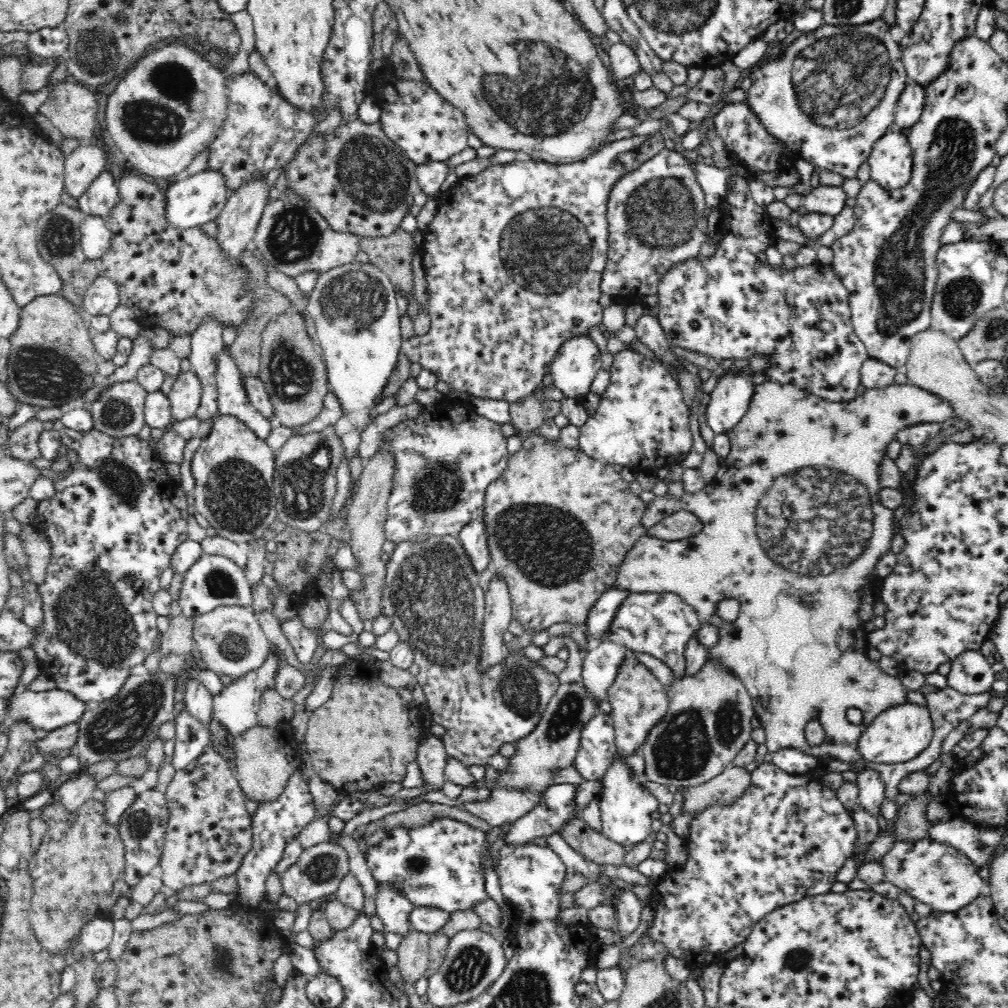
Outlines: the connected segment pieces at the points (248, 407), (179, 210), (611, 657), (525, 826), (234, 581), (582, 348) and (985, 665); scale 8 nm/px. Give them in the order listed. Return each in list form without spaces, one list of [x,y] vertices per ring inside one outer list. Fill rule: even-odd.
[[[224,345],[220,354],[214,358],[219,414],[236,416],[256,435],[265,440],[272,428],[272,423],[258,413],[249,402],[245,390],[245,377],[240,373],[229,348]]]
[[[204,170],[192,176],[184,176],[176,183],[168,185],[164,191],[165,218],[174,227],[182,230],[199,228],[212,222],[227,203],[230,192],[224,186],[224,177],[219,172]]]
[[[604,636],[586,650],[582,681],[598,701],[606,699],[608,687],[614,682],[621,660],[630,650],[624,643]]]
[[[576,785],[548,786],[544,791],[542,804],[534,808],[532,812],[522,816],[512,827],[506,844],[526,844],[534,838],[559,834],[566,822],[574,816],[574,793]]]
[[[203,554],[185,573],[182,590],[177,598],[186,617],[198,617],[222,606],[252,605],[252,595],[242,567],[223,556]]]
[[[572,336],[560,345],[550,373],[554,387],[564,398],[588,395],[594,385],[595,376],[602,369],[601,351],[589,336]]]
[[[968,649],[951,660],[950,671],[945,676],[947,686],[962,694],[980,694],[992,689],[992,665],[979,650]]]

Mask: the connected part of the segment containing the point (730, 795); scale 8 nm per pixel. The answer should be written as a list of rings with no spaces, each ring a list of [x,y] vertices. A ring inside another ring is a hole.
[[[729,766],[706,784],[682,789],[686,798],[682,812],[690,812],[696,818],[710,804],[732,804],[749,784],[750,772]]]

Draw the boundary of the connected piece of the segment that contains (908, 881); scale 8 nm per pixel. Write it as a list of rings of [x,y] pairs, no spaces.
[[[895,835],[890,850],[882,854],[880,861],[885,881],[897,886],[914,900],[929,904],[934,911],[956,912],[981,895],[984,881],[979,876],[979,870],[968,857],[946,842],[928,837],[901,840]]]

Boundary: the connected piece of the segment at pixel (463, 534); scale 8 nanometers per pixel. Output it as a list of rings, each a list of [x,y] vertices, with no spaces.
[[[481,518],[466,524],[456,536],[466,553],[475,573],[480,575],[489,563],[489,552],[486,544],[486,533]]]

